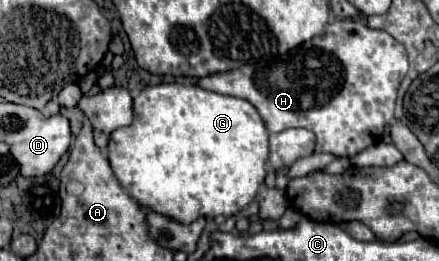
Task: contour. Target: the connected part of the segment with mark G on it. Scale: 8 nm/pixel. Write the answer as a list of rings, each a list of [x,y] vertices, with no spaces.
[[[177,82],[161,83],[157,86],[147,86],[141,90],[141,94],[133,100],[133,124],[127,128],[117,128],[111,138],[109,138],[109,164],[113,168],[115,178],[119,180],[119,184],[125,188],[125,192],[129,196],[133,196],[143,208],[149,208],[153,212],[159,212],[163,216],[169,216],[177,222],[193,222],[199,216],[235,216],[237,212],[241,212],[247,204],[251,204],[261,188],[261,184],[265,182],[265,164],[269,160],[269,132],[265,122],[261,122],[261,116],[257,114],[257,108],[251,102],[245,102],[243,98],[235,98],[235,96],[223,96],[211,90],[205,90],[197,84],[181,84]]]

